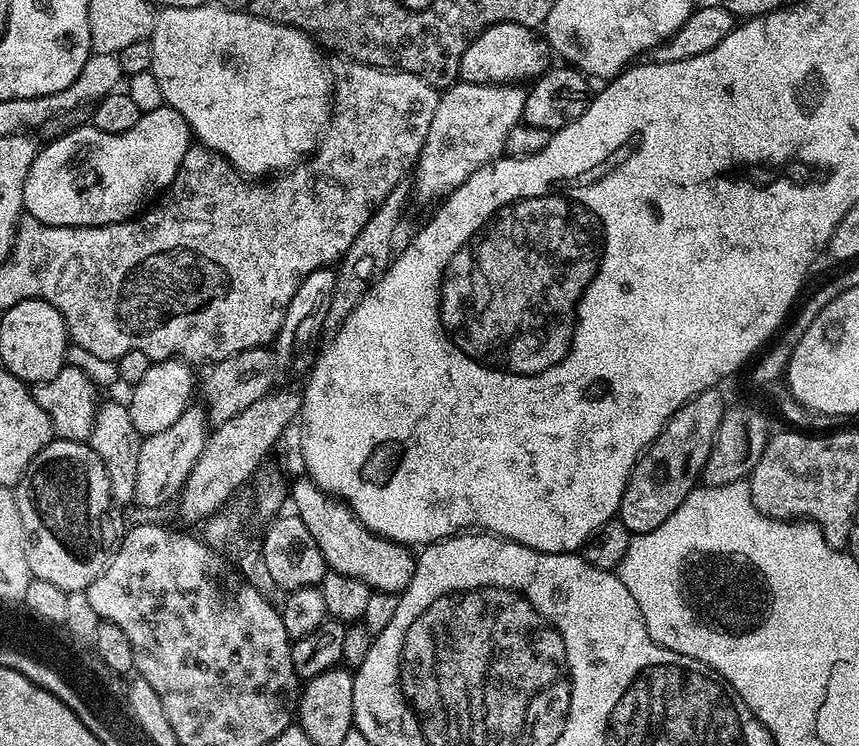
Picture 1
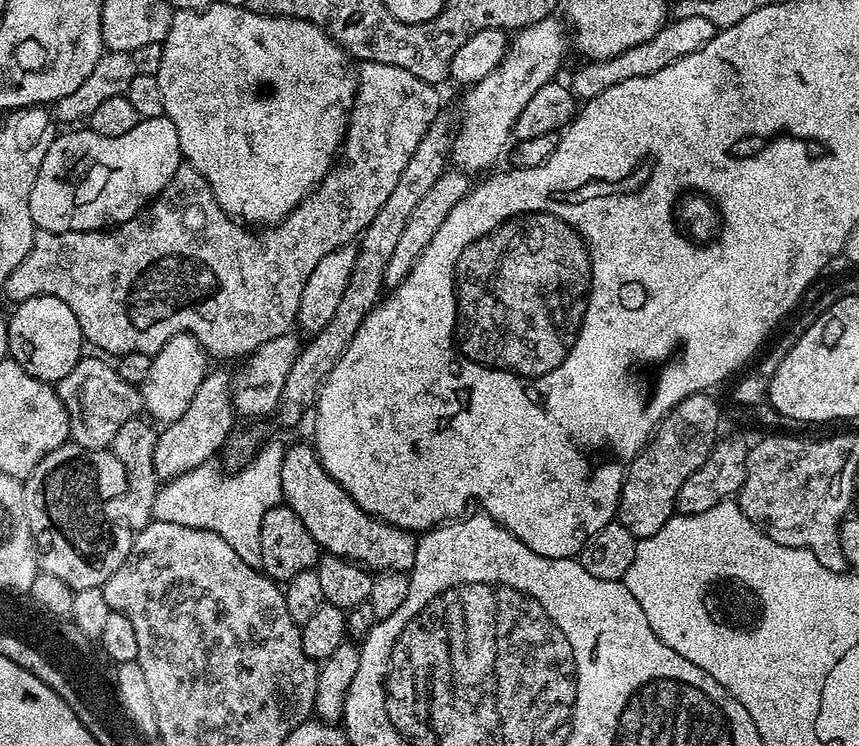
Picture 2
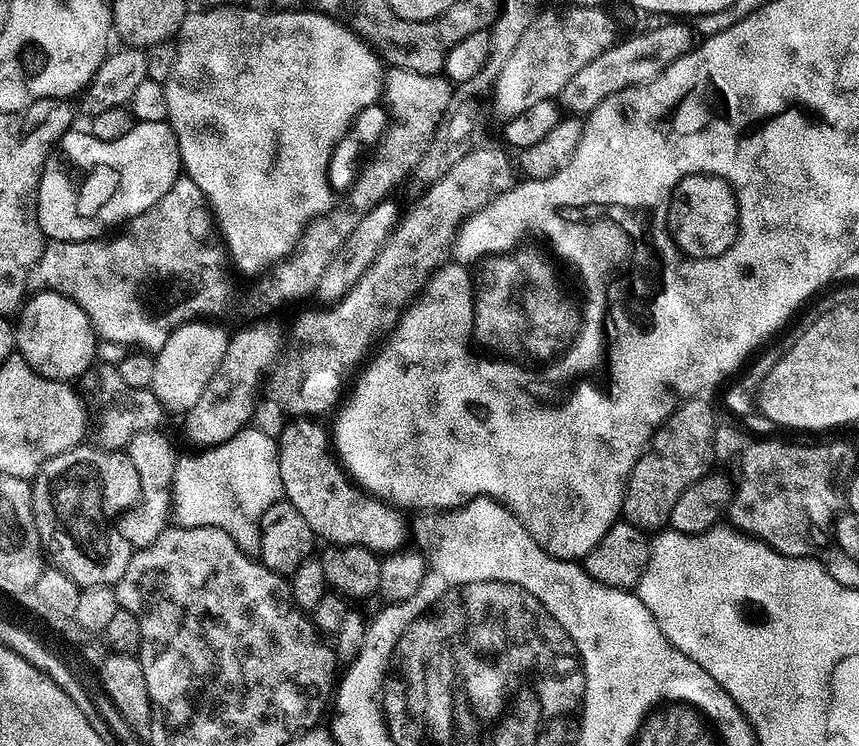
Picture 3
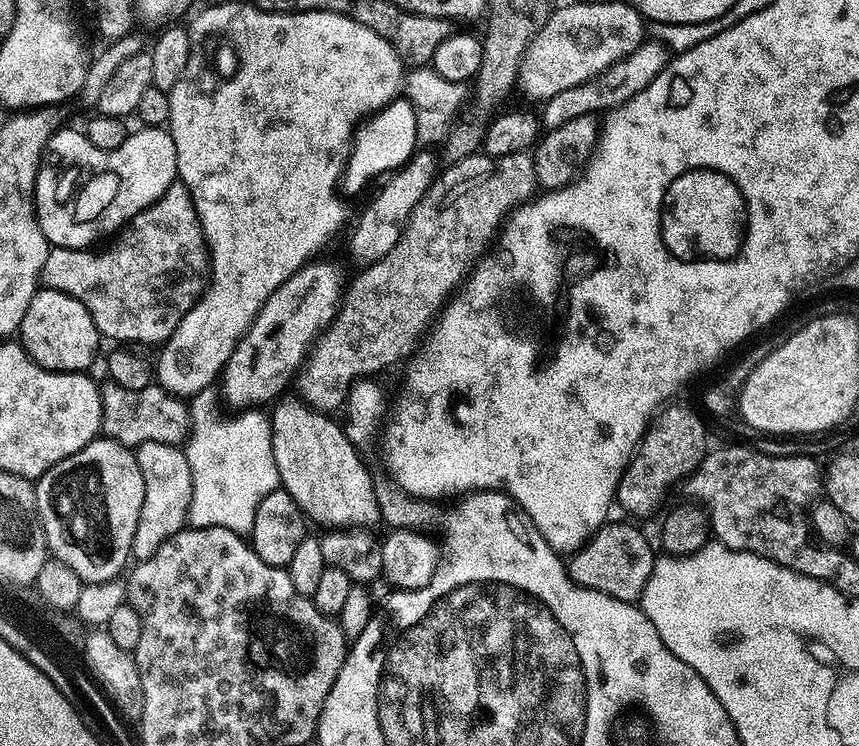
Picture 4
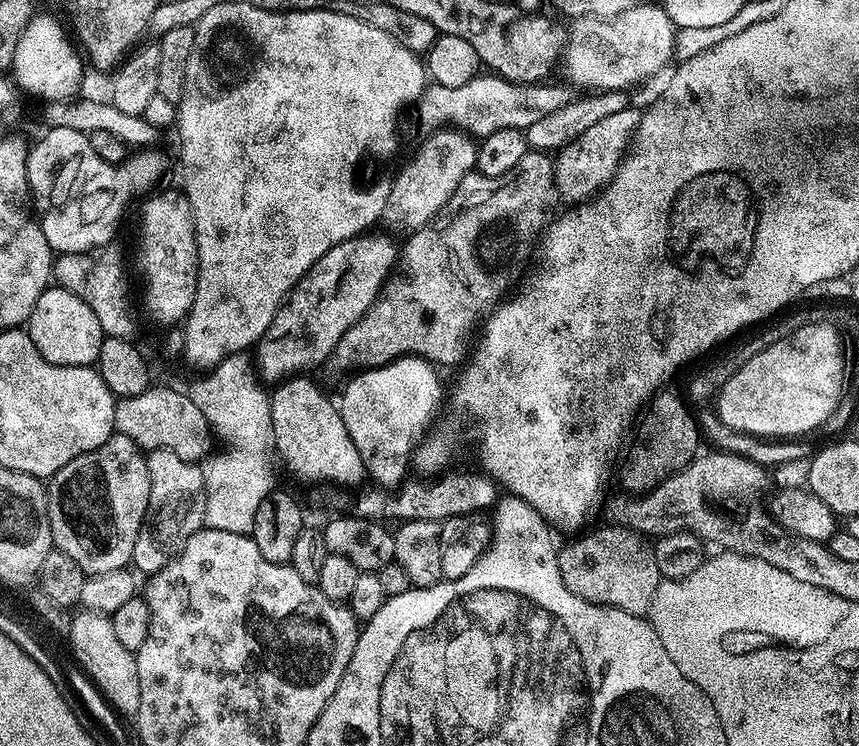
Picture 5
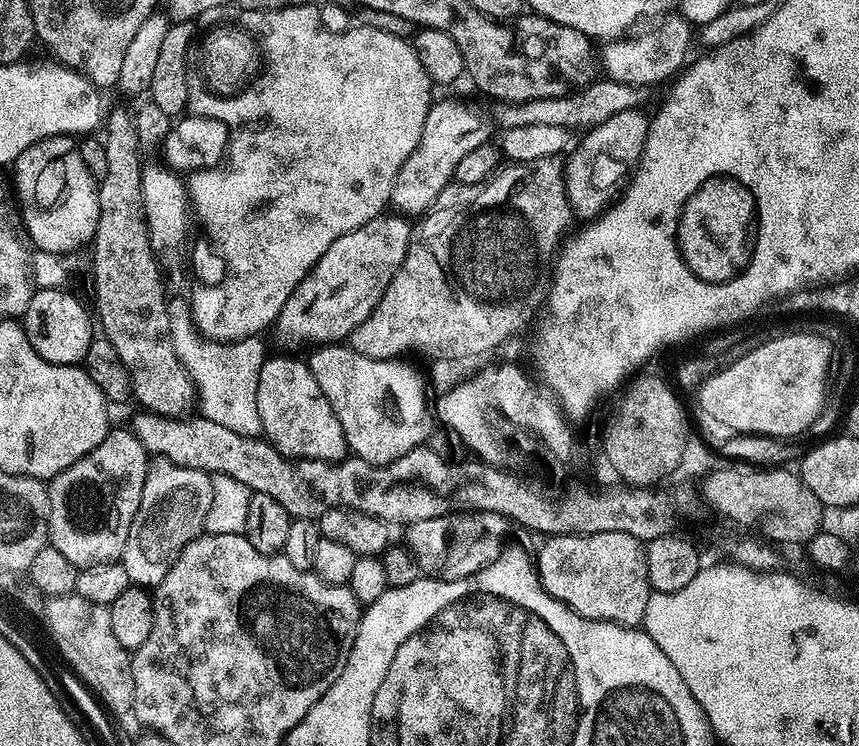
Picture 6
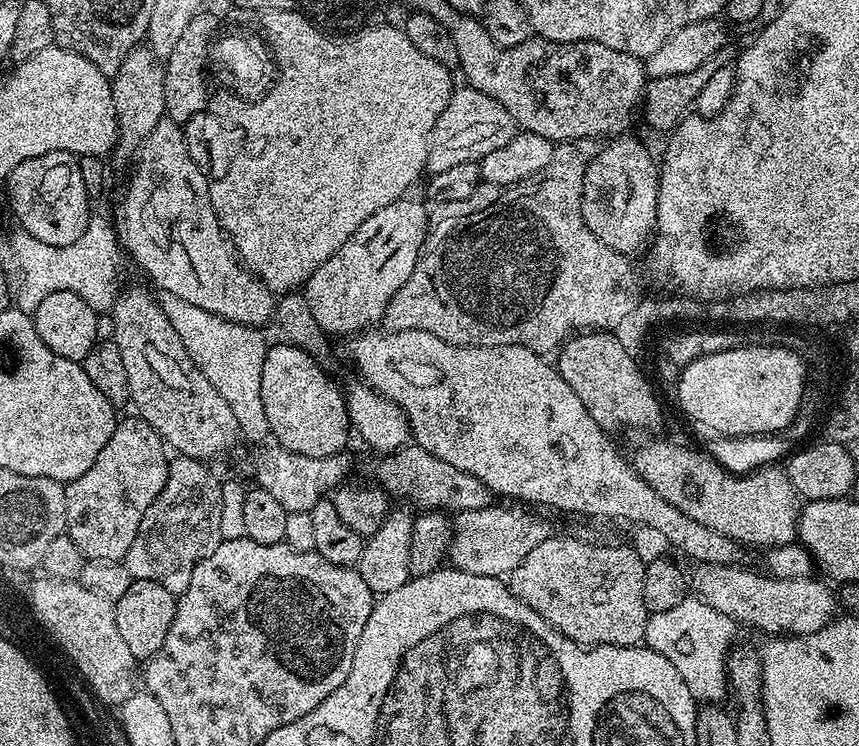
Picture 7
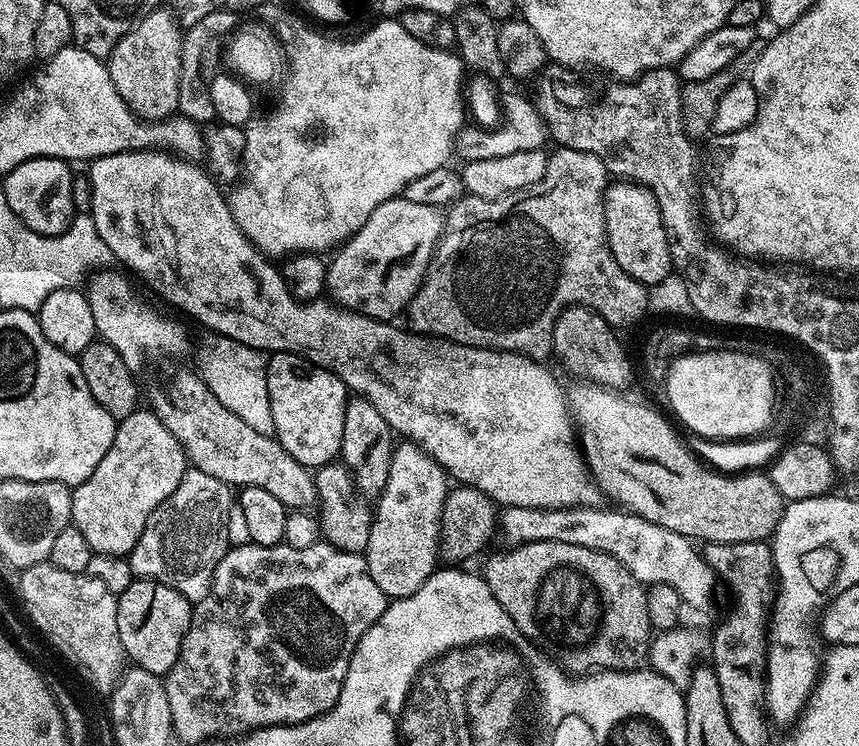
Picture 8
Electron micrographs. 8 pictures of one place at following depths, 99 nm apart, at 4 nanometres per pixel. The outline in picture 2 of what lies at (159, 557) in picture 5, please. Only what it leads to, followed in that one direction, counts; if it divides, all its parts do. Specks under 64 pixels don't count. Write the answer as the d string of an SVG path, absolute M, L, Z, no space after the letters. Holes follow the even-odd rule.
M137 418L130 422L122 422L118 426L118 432L114 434L110 450L124 467L126 488L121 496L116 496L104 503L102 516L109 525L127 530L139 530L145 528L152 520L152 503L158 489L156 471L154 470L154 446L158 432L155 427L152 429L151 426L153 427L147 419Z

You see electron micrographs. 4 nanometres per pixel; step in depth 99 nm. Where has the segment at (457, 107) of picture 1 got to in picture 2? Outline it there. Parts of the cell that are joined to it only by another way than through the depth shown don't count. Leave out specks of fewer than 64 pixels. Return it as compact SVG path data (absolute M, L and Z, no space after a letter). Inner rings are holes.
M550 15L542 18L542 22L534 22L528 28L519 29L511 39L508 54L505 56L504 61L490 74L486 74L486 78L482 78L482 82L471 85L465 91L468 93L464 96L464 105L460 108L460 120L458 116L458 123L454 128L452 151L450 153L451 163L457 169L463 170L468 174L480 171L480 173L483 173L488 170L483 170L483 168L490 167L503 152L505 155L506 149L514 136L518 114L522 114L522 109L525 108L526 102L530 102L530 98L534 98L534 94L538 94L538 90L542 86L553 83L557 79L556 71L559 70L560 63L563 62L568 48L570 52L570 40L566 35L565 21L556 19L555 15Z

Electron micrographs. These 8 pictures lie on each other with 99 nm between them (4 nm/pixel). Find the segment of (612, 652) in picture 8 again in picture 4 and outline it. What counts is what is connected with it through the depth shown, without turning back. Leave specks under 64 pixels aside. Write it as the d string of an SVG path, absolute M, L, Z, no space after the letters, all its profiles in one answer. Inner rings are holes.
M606 522L577 552L571 553L566 567L575 584L598 590L610 598L639 601L658 556L652 553L648 540L632 524Z

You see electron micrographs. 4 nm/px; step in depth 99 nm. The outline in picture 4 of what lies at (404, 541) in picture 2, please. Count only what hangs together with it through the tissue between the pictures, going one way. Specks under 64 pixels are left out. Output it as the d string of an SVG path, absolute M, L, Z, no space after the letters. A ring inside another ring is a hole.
M299 395L287 396L277 399L271 409L273 412L270 412L274 462L278 466L280 487L290 494L290 498L294 498L311 523L313 520L316 524L325 524L325 529L367 528L375 525L380 520L380 507L374 498L373 473L368 472L363 458L356 453L359 452L357 445L353 444L337 421L336 424L332 421L333 417L329 413L311 408Z

